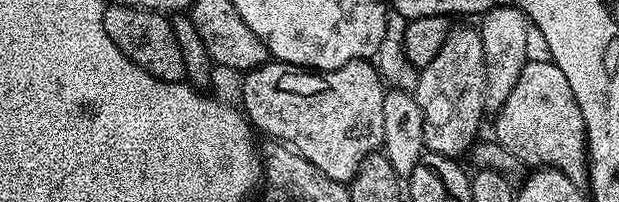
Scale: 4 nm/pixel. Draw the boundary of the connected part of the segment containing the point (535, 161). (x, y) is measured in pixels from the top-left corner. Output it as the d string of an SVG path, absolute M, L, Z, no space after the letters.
M528 62L522 69L514 89L495 112L495 142L505 147L529 168L556 167L574 185L588 186L588 144L584 141L582 109L574 101L574 93L566 82L562 69L554 62Z

